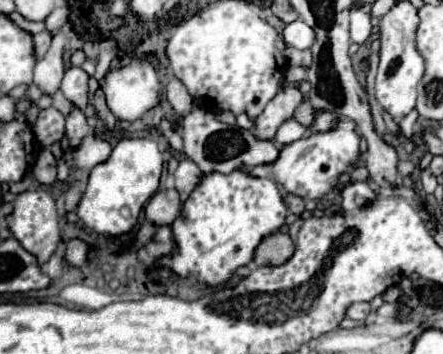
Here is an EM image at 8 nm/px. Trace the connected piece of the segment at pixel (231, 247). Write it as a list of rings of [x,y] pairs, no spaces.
[[[245,171],[205,175],[185,201],[181,215],[171,225],[175,253],[163,257],[157,267],[169,267],[179,277],[195,273],[199,283],[219,285],[227,281],[237,267],[243,267],[253,259],[259,241],[279,231],[285,223],[285,215],[287,207],[283,195],[271,179],[249,177]]]

